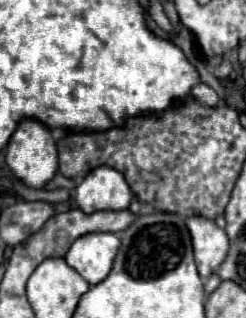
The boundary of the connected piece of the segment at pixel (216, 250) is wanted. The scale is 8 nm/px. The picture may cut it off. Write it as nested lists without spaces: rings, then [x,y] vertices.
[[[188,216],[186,226],[192,236],[198,272],[202,278],[208,278],[220,268],[228,254],[228,236],[214,220],[204,216]]]

